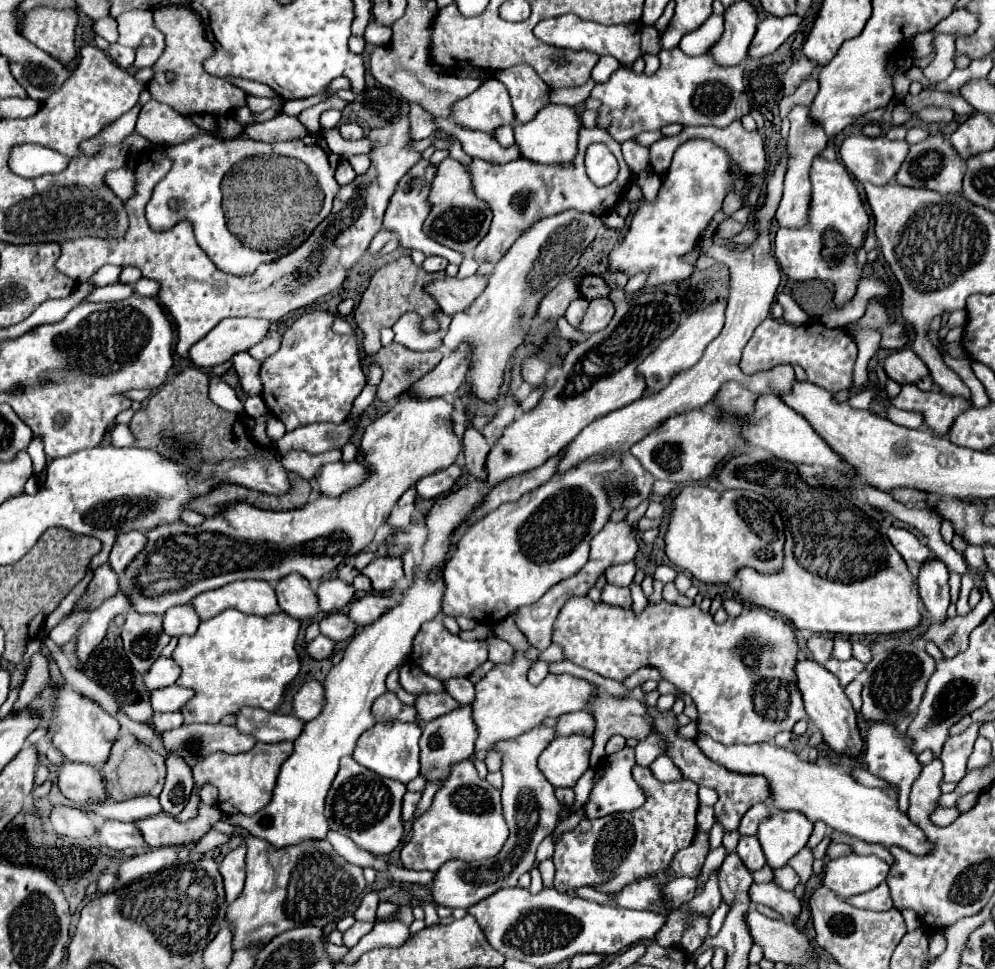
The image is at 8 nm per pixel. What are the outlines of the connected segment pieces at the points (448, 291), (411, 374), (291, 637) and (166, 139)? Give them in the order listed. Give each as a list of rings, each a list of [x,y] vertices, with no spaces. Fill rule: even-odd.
[[[470,276],[464,280],[458,278],[442,278],[426,286],[426,290],[436,298],[440,310],[448,316],[454,316],[458,312],[464,312],[470,308],[470,304],[480,296],[480,292],[486,288],[488,278],[484,276]]]
[[[390,344],[376,354],[366,356],[364,364],[376,362],[382,368],[376,396],[380,400],[392,400],[435,368],[440,360],[440,352],[414,352],[402,344]]]
[[[228,608],[218,616],[204,620],[194,636],[180,636],[178,646],[172,652],[174,662],[182,670],[176,684],[194,690],[194,698],[190,698],[182,708],[184,722],[186,724],[220,722],[226,714],[236,714],[242,706],[276,712],[284,700],[284,692],[288,684],[300,672],[300,660],[294,648],[298,632],[300,632],[300,622],[292,620],[286,612],[272,616],[246,616],[240,610]]]
[[[156,100],[146,102],[144,108],[140,110],[136,132],[154,144],[168,146],[176,146],[194,140],[196,136],[208,134],[206,130],[196,126],[190,118],[178,114],[174,108],[160,104]]]

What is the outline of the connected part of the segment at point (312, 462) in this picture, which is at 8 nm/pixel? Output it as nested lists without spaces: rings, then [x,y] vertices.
[[[332,450],[332,452],[324,452],[320,456],[312,456],[308,452],[288,452],[286,456],[280,458],[282,466],[288,470],[288,472],[294,472],[298,474],[300,478],[312,482],[316,478],[316,474],[320,472],[320,468],[324,464],[330,464],[330,462],[340,462],[342,460],[342,452],[340,450]]]

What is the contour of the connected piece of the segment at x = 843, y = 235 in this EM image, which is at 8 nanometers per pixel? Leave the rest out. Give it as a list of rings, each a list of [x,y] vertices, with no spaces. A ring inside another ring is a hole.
[[[822,154],[816,156],[810,168],[810,180],[814,188],[810,222],[804,228],[780,228],[775,236],[774,256],[784,274],[792,280],[834,280],[834,302],[844,306],[852,300],[856,282],[862,276],[862,270],[856,266],[854,258],[856,250],[864,244],[870,218],[842,162],[830,162]]]

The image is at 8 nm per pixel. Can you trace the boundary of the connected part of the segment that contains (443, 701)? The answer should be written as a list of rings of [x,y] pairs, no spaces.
[[[420,694],[416,700],[416,710],[418,716],[422,716],[424,722],[436,720],[440,716],[444,716],[444,712],[452,712],[456,710],[460,704],[454,702],[454,698],[450,694]]]

